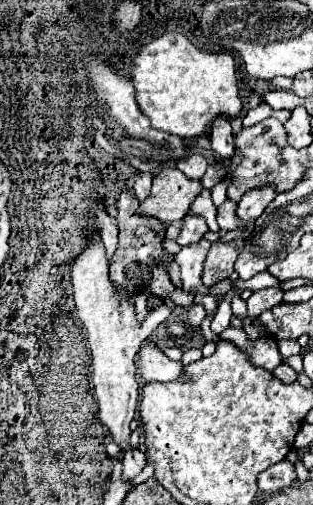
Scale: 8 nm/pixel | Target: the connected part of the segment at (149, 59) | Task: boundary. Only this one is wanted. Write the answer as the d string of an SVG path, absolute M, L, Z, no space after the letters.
M170 32L146 44L134 58L134 90L142 112L156 130L180 138L196 138L218 116L234 118L242 110L234 58L200 52L184 34Z

